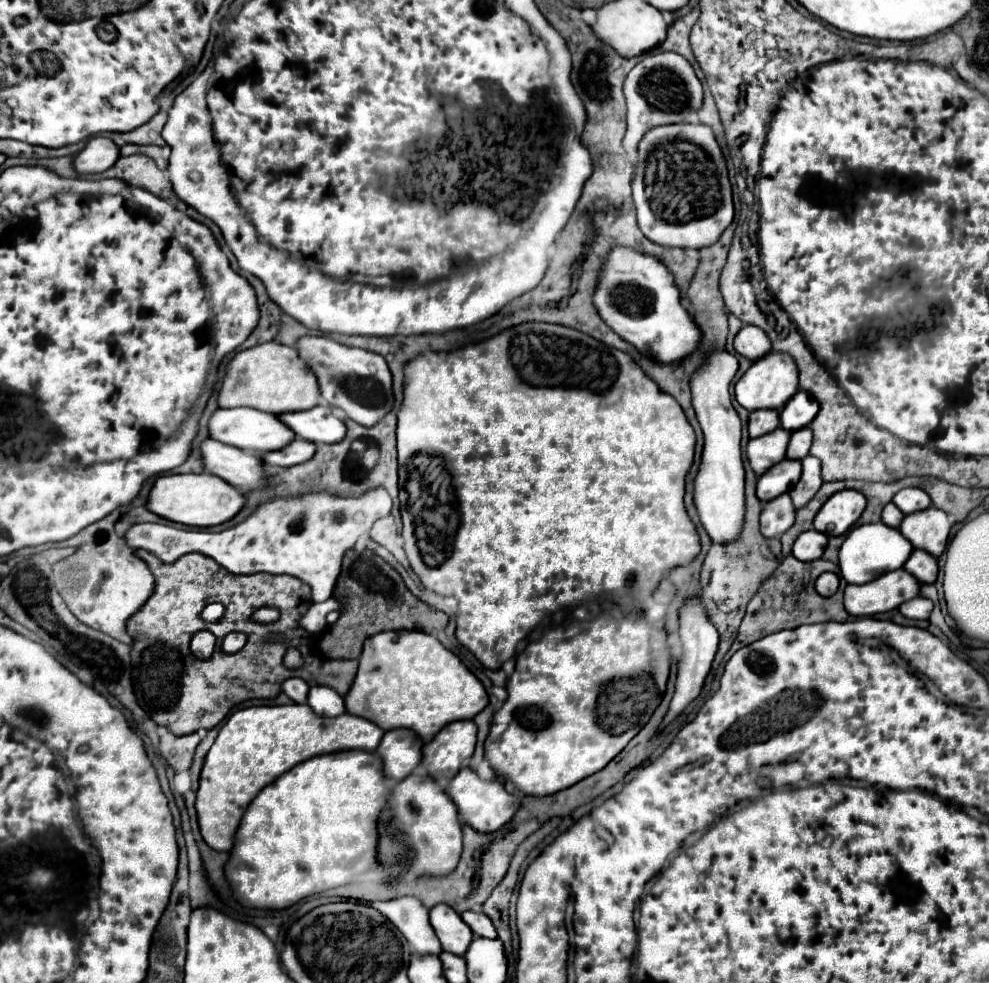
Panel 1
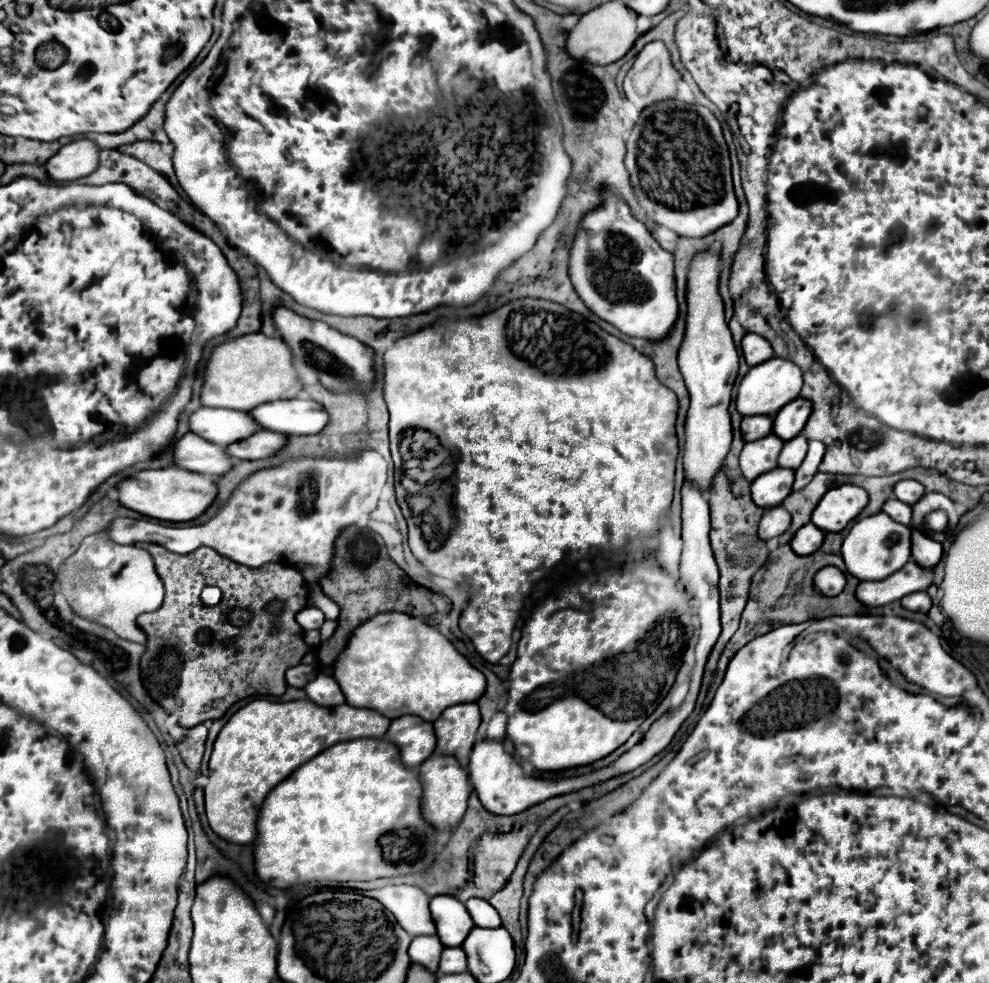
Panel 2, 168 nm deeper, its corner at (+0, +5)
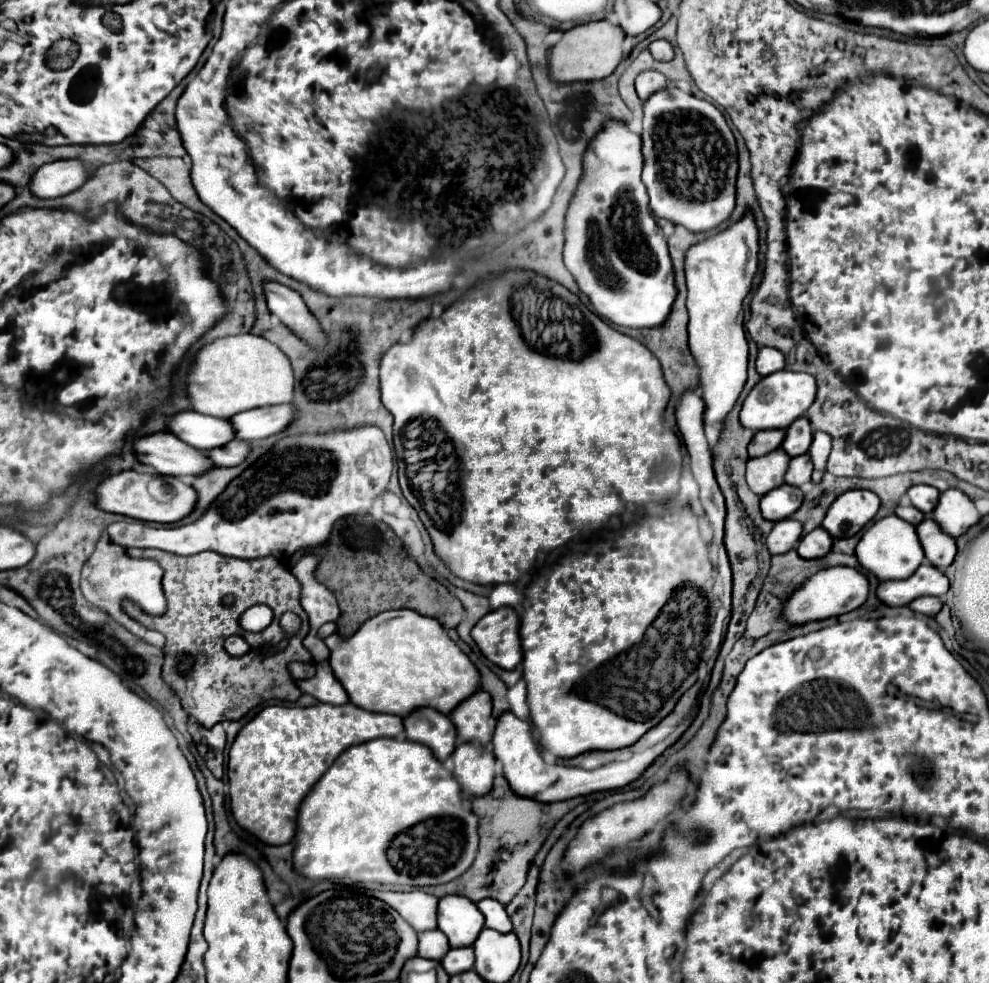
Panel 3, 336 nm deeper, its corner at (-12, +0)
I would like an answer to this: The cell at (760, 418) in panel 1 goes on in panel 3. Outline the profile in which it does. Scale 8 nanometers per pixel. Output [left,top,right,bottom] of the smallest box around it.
[748,430,784,458]

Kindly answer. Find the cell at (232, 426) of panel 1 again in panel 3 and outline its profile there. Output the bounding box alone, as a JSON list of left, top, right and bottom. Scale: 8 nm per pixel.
[168,410,236,450]

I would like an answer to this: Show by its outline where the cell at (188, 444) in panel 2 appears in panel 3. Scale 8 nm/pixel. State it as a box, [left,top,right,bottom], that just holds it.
[136,432,214,478]

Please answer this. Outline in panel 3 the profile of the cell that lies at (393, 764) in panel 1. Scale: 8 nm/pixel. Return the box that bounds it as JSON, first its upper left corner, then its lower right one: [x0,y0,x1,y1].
[404,708,456,762]

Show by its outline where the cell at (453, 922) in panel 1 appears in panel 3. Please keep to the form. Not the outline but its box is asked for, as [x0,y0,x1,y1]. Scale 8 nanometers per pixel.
[438,896,484,948]

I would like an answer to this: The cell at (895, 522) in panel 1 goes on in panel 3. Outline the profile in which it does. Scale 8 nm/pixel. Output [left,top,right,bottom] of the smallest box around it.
[896,506,926,526]

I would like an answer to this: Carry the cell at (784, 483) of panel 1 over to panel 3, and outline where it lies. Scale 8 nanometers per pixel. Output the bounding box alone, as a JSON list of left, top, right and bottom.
[760,484,804,522]

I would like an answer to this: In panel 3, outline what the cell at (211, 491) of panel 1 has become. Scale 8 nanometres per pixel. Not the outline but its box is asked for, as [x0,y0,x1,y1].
[96,470,198,524]

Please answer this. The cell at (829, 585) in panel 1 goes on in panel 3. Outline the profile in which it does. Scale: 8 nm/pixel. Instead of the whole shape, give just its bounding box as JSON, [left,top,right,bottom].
[784,566,868,624]

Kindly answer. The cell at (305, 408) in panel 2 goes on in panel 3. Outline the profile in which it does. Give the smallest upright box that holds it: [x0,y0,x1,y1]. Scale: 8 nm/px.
[232,404,296,442]

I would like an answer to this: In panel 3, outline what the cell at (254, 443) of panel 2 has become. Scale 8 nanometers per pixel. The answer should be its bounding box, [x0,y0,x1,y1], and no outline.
[208,440,252,466]

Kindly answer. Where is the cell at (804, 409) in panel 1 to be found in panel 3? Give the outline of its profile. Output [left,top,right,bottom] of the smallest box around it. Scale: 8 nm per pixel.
[782,416,812,456]

